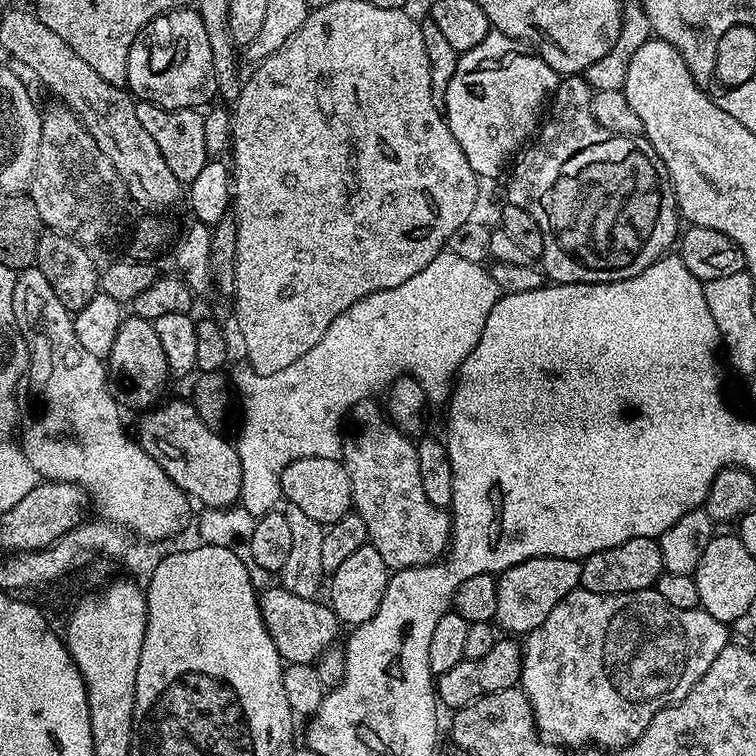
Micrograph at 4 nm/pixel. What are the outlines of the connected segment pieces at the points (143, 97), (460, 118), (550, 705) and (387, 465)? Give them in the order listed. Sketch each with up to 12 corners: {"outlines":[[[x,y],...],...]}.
{"outlines":[[[195,7],[164,12],[130,46],[126,88],[160,108],[217,95]],[[489,31],[442,111],[477,177],[537,131],[558,73]],[[655,587],[575,588],[522,640],[536,731],[632,744],[729,647]],[[369,398],[342,440],[354,510],[389,570],[434,564],[452,517],[416,444]]]}

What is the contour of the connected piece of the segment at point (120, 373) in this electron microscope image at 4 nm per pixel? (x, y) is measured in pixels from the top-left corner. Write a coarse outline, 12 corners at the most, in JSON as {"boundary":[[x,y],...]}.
{"boundary":[[121,319],[106,357],[128,400],[153,407],[170,381],[152,321]]}

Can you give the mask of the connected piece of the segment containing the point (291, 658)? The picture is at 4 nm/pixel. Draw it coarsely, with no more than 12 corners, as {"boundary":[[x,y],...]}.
{"boundary":[[259,593],[260,617],[288,664],[315,665],[337,643],[319,599]]}

